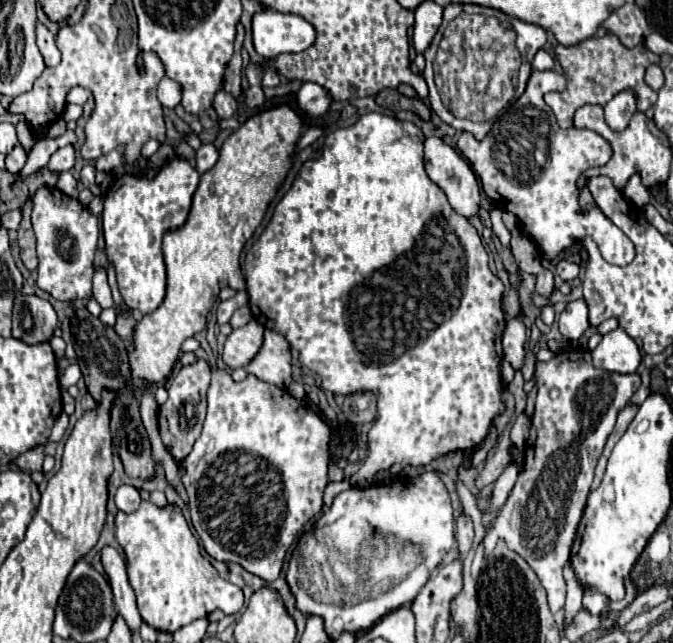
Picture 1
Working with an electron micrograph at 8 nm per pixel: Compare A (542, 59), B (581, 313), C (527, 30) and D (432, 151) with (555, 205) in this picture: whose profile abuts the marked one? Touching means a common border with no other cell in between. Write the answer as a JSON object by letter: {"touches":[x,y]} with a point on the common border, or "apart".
{"A":{"touches":[542,70]},"B":"apart","C":{"touches":[525,85]},"D":{"touches":[469,164]}}

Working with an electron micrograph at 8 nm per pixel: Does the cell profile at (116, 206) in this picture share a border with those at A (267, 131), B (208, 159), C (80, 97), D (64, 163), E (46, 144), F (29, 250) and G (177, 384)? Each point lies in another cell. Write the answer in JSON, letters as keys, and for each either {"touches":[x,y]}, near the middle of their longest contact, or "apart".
{"A":{"touches":[161,247]},"B":{"touches":[195,168]},"C":"apart","D":"apart","E":"apart","F":"apart","G":"apart"}

